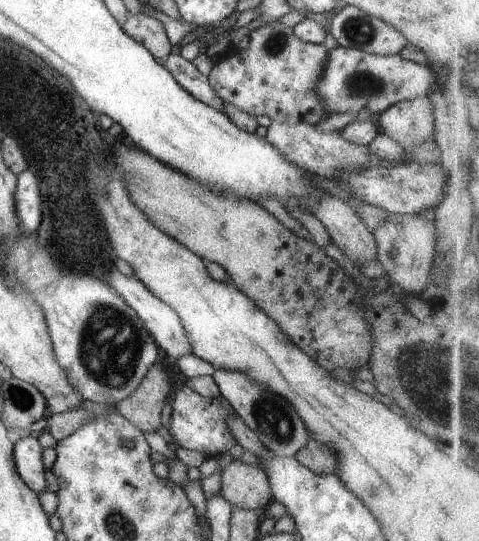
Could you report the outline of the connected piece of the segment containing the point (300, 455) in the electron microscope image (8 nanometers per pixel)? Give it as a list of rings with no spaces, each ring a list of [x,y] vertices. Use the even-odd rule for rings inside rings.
[[[311,434],[307,446],[299,450],[295,457],[305,468],[312,470],[315,474],[336,474],[336,454],[327,445],[315,440]]]

